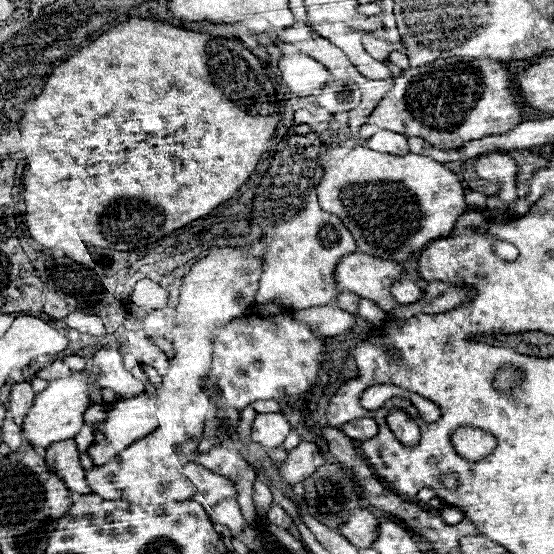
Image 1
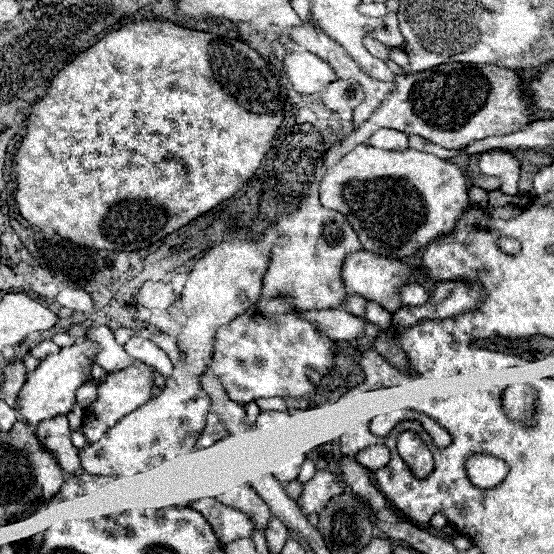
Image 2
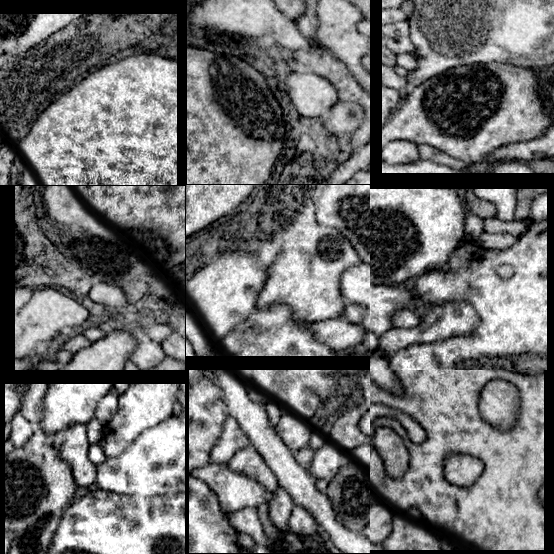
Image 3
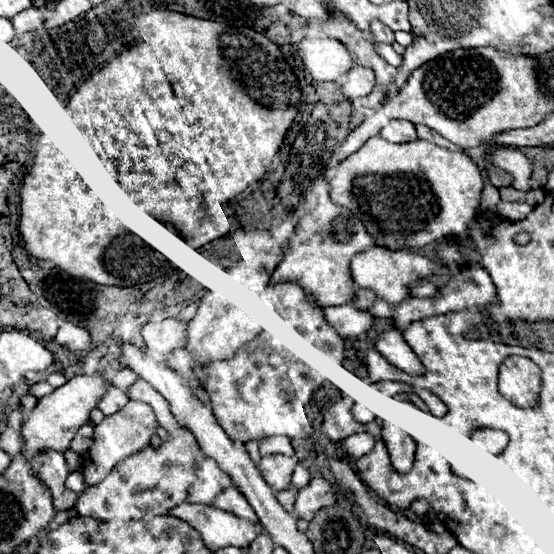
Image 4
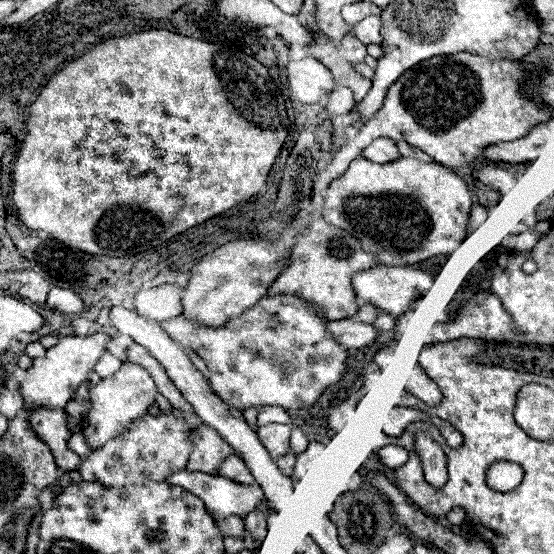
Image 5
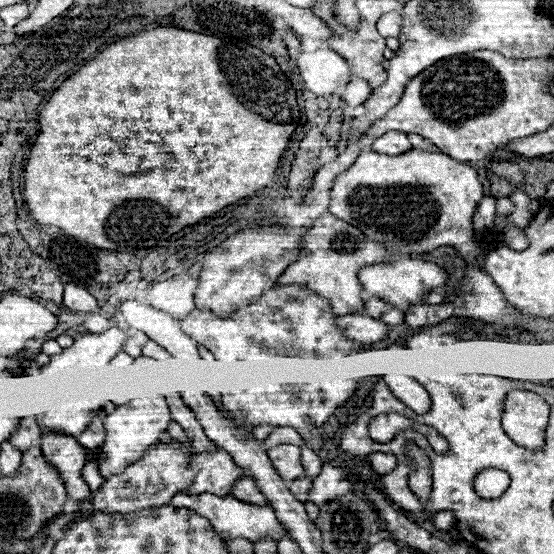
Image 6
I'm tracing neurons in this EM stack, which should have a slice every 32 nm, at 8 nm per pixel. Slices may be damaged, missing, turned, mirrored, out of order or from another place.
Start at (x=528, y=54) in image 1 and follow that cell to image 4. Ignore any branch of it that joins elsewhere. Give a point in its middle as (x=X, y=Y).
(x=469, y=0)

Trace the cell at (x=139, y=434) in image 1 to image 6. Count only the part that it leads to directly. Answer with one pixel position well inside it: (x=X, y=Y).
(x=132, y=430)

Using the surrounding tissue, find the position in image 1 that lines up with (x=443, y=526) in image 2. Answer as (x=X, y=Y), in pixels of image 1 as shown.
(x=432, y=499)

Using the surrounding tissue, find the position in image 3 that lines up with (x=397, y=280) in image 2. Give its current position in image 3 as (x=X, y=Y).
(x=385, y=306)

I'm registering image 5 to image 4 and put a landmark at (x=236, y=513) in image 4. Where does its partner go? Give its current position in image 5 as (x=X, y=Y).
(x=236, y=480)

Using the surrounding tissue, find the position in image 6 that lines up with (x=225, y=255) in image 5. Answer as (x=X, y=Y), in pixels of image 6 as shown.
(x=233, y=248)

